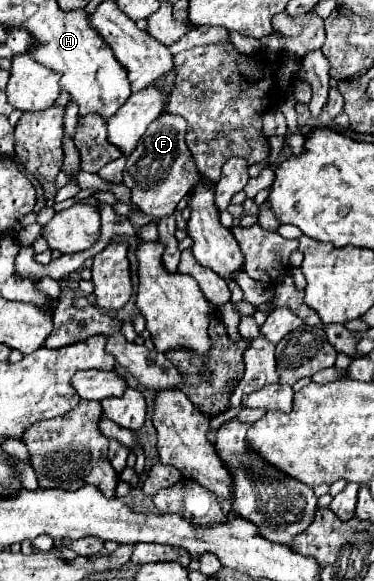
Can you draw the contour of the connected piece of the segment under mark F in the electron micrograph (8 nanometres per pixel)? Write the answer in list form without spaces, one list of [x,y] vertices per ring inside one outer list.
[[[163,113],[147,127],[133,153],[127,157],[123,183],[131,189],[131,201],[149,217],[161,219],[165,215],[171,215],[177,203],[199,181],[195,159],[191,157],[191,151],[185,143],[185,133],[187,133],[187,123],[183,117],[177,117],[173,113]]]

